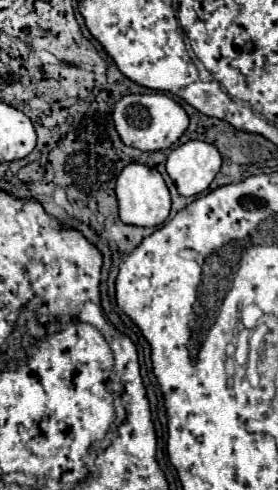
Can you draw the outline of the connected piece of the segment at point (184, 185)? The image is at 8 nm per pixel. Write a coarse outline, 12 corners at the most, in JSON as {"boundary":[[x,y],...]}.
{"boundary":[[206,141],[172,149],[166,171],[184,197],[210,187],[222,157]]}

